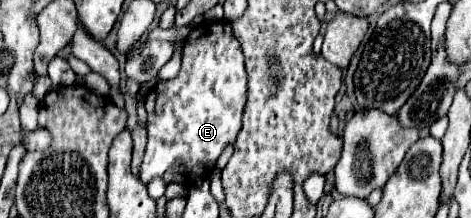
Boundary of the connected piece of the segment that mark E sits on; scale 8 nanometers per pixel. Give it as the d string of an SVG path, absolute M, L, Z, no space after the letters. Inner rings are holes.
M202 21L186 39L184 39L184 55L180 73L170 79L158 83L146 95L146 113L148 113L148 147L144 153L144 161L140 165L140 179L150 183L154 177L164 179L164 183L178 181L184 187L192 187L196 179L210 177L214 165L228 143L234 143L240 123L242 111L246 105L246 69L244 55L240 43L232 35L232 25L228 21Z

